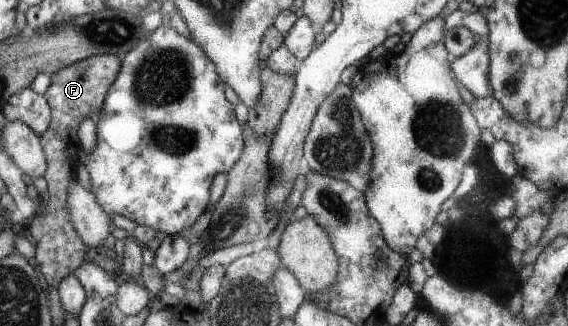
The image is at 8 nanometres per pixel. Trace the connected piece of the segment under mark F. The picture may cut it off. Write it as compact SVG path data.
M106 53L75 62L74 65L60 69L52 74L53 83L47 90L46 98L53 110L51 125L41 136L49 167L45 174L48 195L44 210L31 221L30 231L36 242L36 264L41 274L46 276L52 288L59 288L60 283L84 264L88 245L76 230L73 216L67 208L69 191L76 181L78 152L83 146L79 137L79 128L88 117L96 117L95 110L103 108L111 86L115 84L123 59L117 54Z

